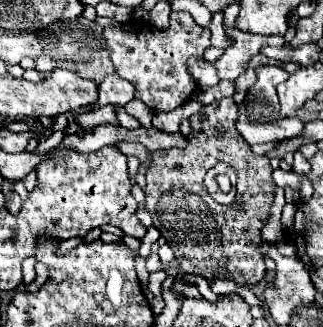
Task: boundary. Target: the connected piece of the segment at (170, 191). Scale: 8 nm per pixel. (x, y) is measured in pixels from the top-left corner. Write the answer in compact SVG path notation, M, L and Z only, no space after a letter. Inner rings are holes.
M220 99L214 101L212 105L206 105L200 113L190 117L192 131L186 137L188 143L184 149L172 147L168 151L154 151L150 155L148 171L146 171L146 207L154 219L154 227L160 231L160 235L168 241L172 247L176 259L180 261L182 269L194 275L202 275L204 279L230 279L240 285L254 285L264 281L266 277L266 267L264 267L264 257L258 253L260 249L260 231L270 219L270 207L274 203L274 193L276 193L276 183L272 179L272 167L266 157L254 155L250 145L242 141L242 135L236 129L236 119L238 119L238 105L234 99ZM216 163L228 163L236 173L238 173L238 183L236 183L236 199L244 203L244 209L236 209L234 205L224 207L218 205L206 191L204 185L204 175L210 167Z

